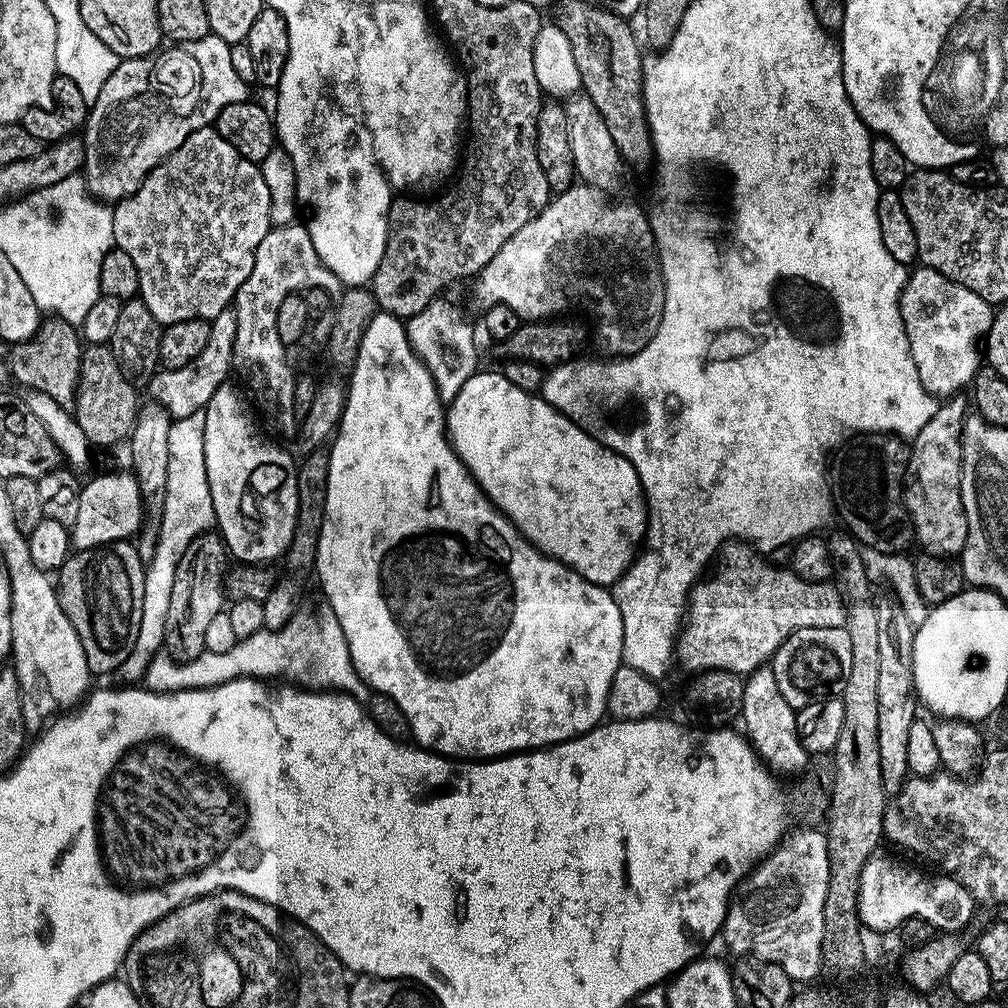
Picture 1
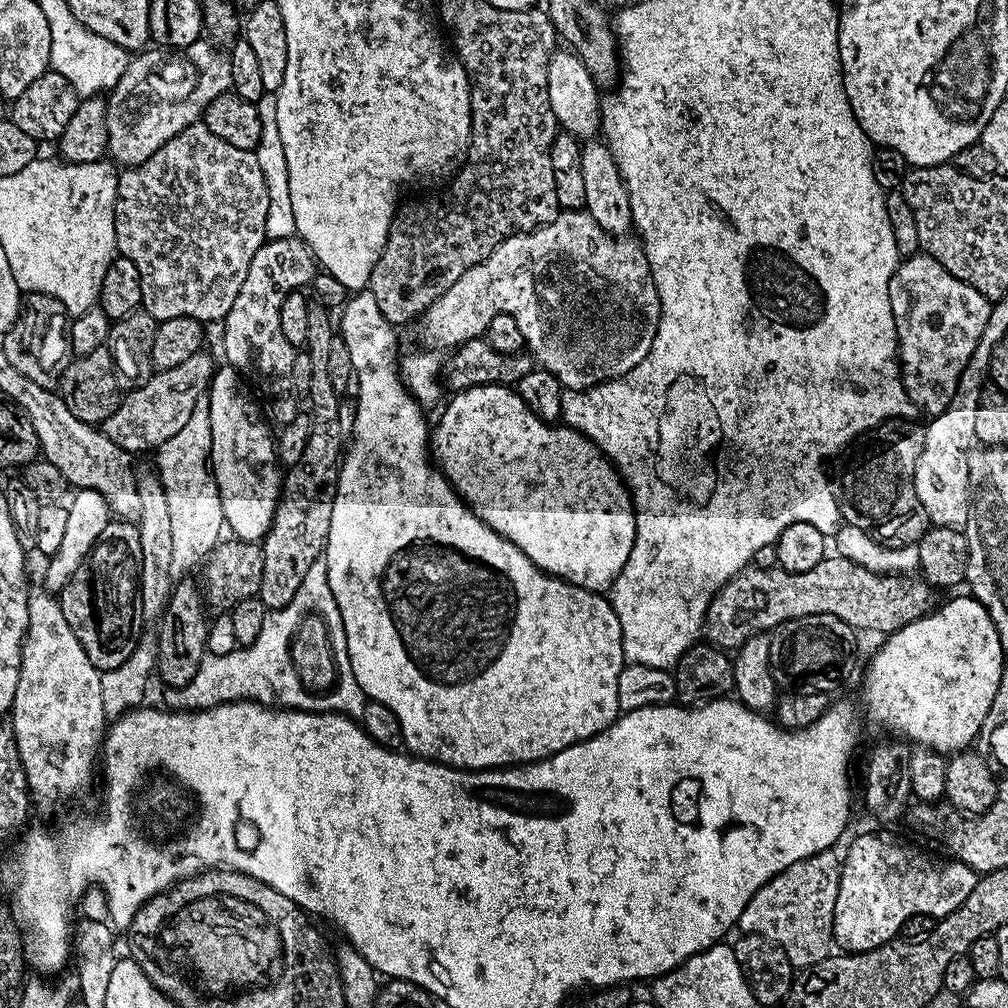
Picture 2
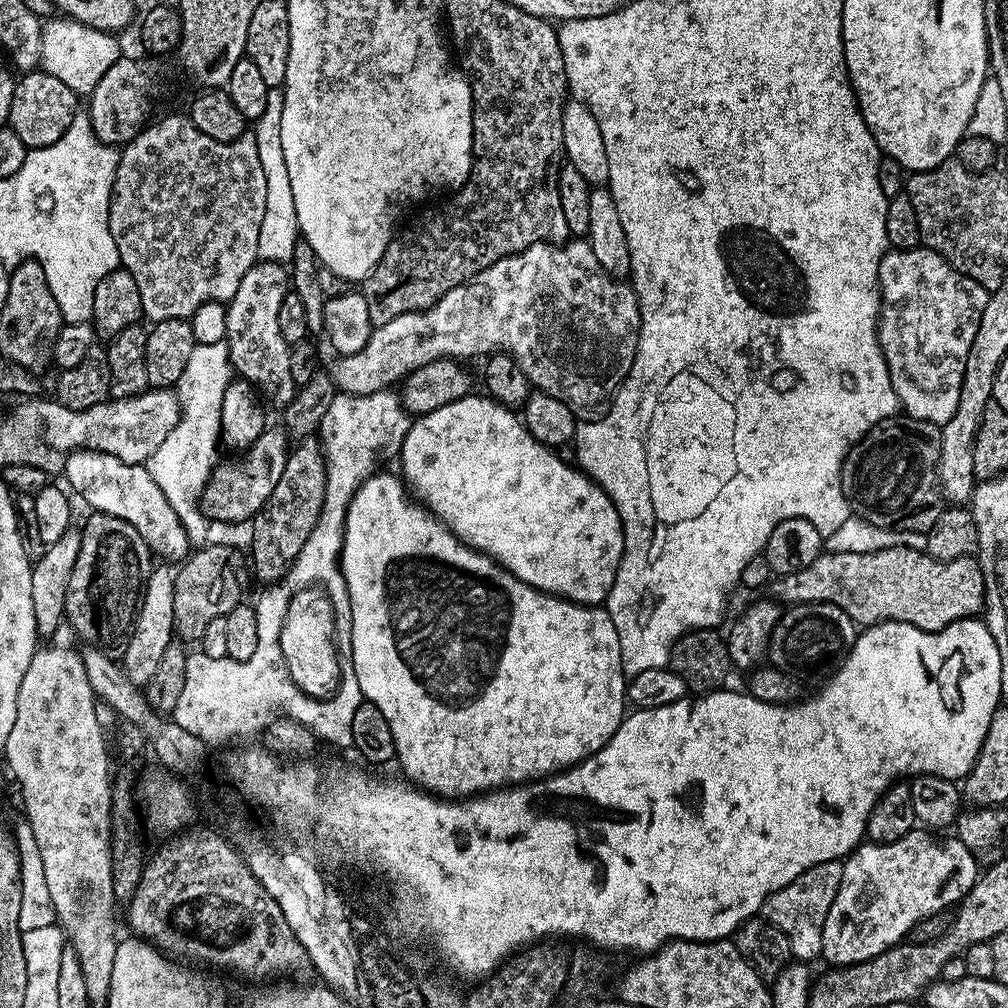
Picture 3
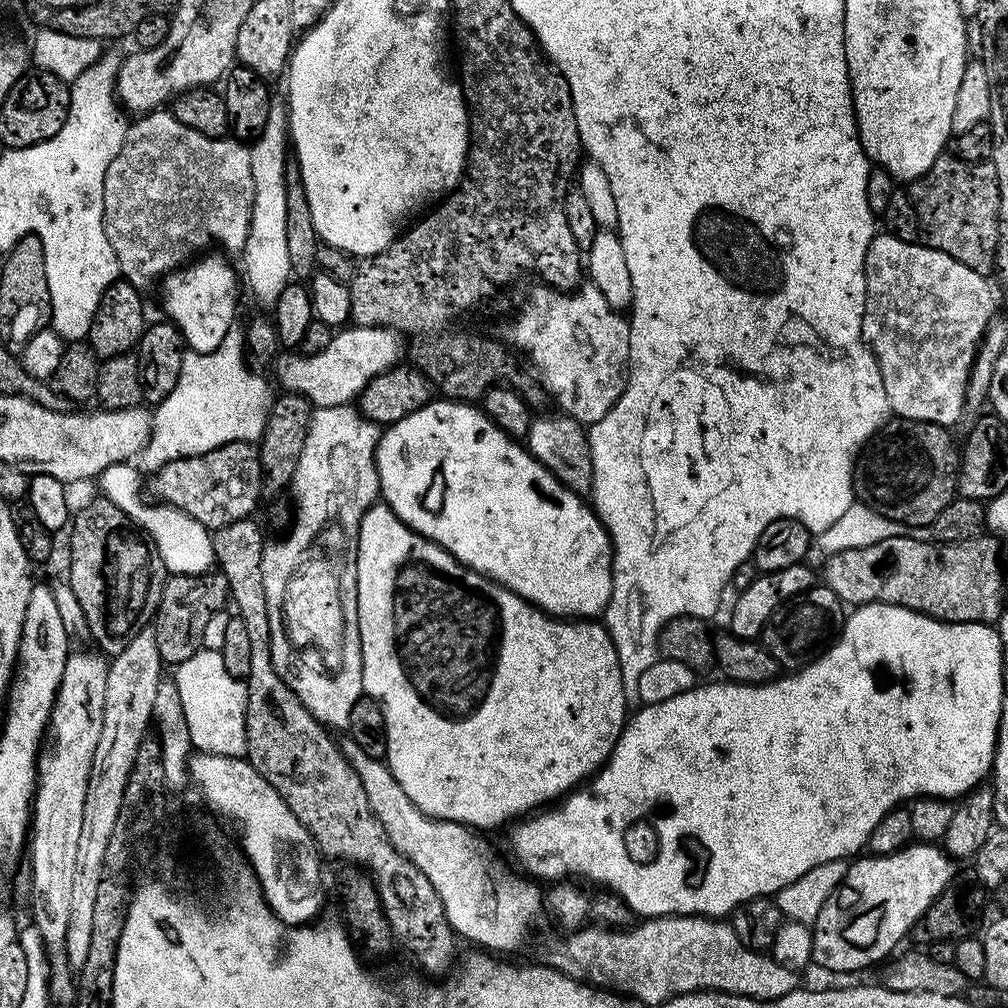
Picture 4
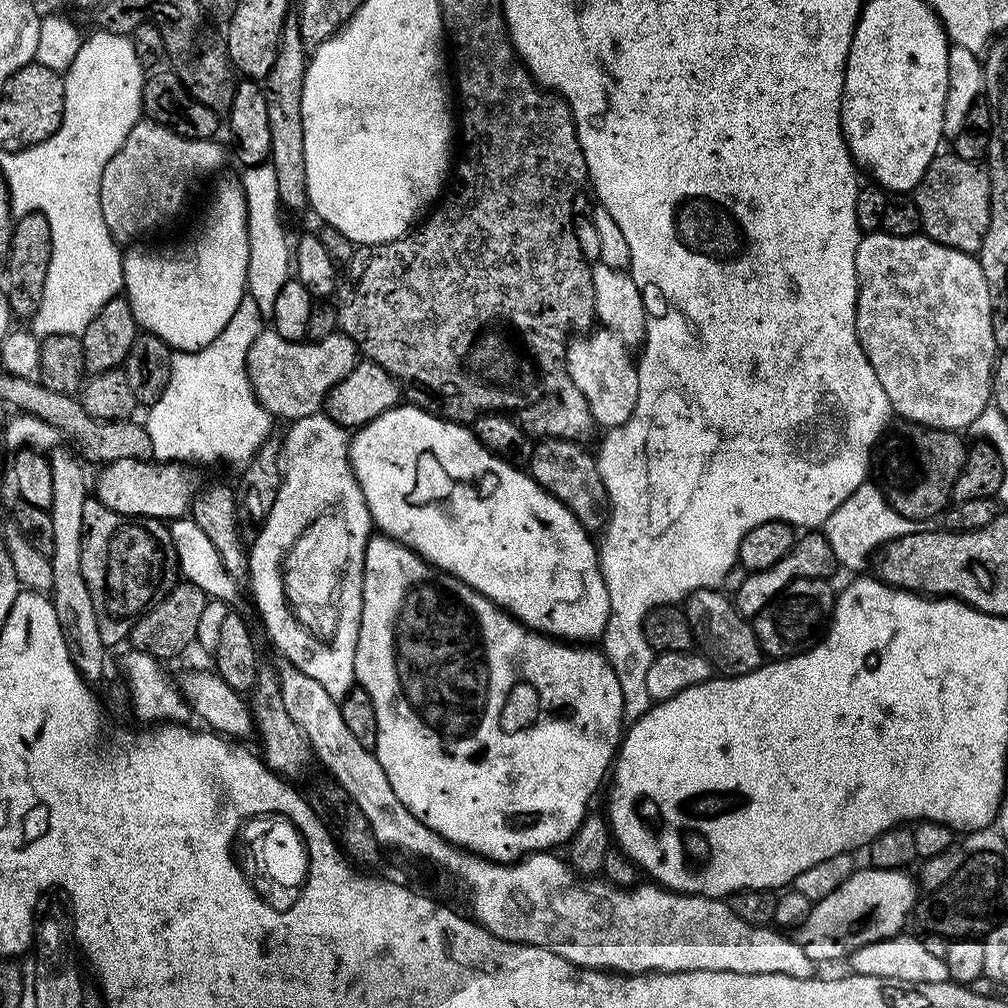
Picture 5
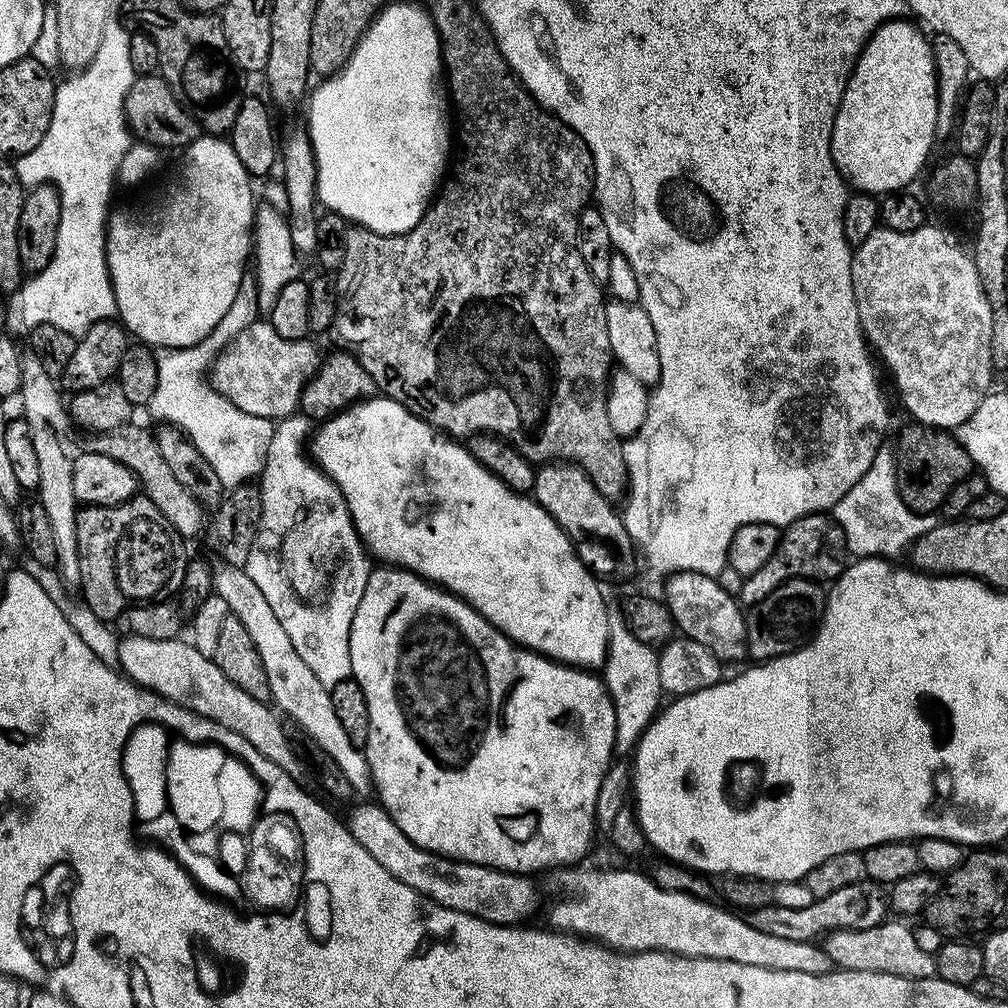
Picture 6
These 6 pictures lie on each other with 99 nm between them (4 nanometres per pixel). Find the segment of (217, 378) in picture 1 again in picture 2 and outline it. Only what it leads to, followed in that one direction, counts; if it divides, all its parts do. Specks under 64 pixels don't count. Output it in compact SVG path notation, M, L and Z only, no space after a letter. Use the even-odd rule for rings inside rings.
M201 350L194 354L194 358L182 362L182 366L174 366L174 370L156 372L142 387L131 389L121 399L118 410L114 410L114 414L104 420L104 435L125 454L159 449L189 421L190 414L194 413L197 404L207 393L213 371L211 354L208 350Z

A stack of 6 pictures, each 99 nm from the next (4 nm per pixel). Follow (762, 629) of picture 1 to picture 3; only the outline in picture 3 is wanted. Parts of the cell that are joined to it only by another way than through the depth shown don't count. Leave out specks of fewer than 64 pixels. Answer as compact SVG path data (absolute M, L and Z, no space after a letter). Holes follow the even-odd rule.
M892 546L874 553L836 553L825 551L806 570L773 579L770 588L780 592L785 605L826 602L838 606L857 626L871 626L885 620L897 620L920 628L923 632L940 632L955 620L975 617L984 607L984 579L979 559L963 556L953 560L936 560L927 551Z

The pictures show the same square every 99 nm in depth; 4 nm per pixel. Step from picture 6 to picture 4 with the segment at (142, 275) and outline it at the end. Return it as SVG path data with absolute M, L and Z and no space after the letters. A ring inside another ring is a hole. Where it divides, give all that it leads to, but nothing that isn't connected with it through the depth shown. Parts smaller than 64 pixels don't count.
M204 254L199 258L187 263L182 268L177 268L175 272L169 272L167 276L163 277L162 285L164 284L164 312L169 321L175 324L176 329L180 331L181 334L184 335L184 343L187 345L191 351L194 352L210 352L215 350L218 347L219 343L222 342L223 338L226 336L226 332L230 330L234 321L237 319L236 316L236 274L238 278L238 272L231 268L230 265L227 264L226 261L223 260L225 257L223 255L220 256L212 256L213 254Z

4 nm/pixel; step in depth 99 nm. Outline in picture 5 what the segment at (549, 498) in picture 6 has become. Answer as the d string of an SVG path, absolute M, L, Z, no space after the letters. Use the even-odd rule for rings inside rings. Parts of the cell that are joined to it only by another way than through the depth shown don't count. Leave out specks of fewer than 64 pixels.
M545 437L539 439L535 445L531 460L528 465L529 475L535 478L548 492L559 500L578 518L579 522L589 532L601 531L608 521L608 495L605 484L602 482L601 472L597 468L596 459L588 454L581 443L573 440L554 439Z

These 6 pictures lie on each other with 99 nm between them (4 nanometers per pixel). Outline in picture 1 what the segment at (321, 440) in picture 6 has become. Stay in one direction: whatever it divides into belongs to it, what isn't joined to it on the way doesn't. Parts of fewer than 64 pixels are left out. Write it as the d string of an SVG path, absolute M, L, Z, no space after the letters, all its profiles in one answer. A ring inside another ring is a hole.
M477 370L472 377L458 390L458 394L446 408L446 427L448 439L452 441L452 449L458 454L458 458L468 468L468 473L476 480L476 485L488 495L492 505L502 513L526 539L548 556L553 556L567 568L573 568L582 578L589 580L591 584L601 586L615 585L616 581L623 576L627 568L638 555L638 549L648 530L648 502L644 498L644 491L640 485L638 474L634 466L622 454L607 448L599 439L591 436L584 428L579 428L570 418L563 416L557 408L545 402L543 395L533 394L519 389L514 382L506 378L503 371L483 372Z

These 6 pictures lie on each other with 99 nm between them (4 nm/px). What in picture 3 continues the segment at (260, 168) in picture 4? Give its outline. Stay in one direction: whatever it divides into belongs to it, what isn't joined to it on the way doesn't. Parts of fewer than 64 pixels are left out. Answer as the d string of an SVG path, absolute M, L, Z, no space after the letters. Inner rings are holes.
M270 88L266 96L266 107L254 122L252 135L258 146L258 160L266 174L266 209L258 232L258 258L261 261L287 263L291 261L294 246L300 239L297 226L297 211L294 210L294 194L290 190L290 174L287 173L286 158L282 151L282 106L284 89Z

